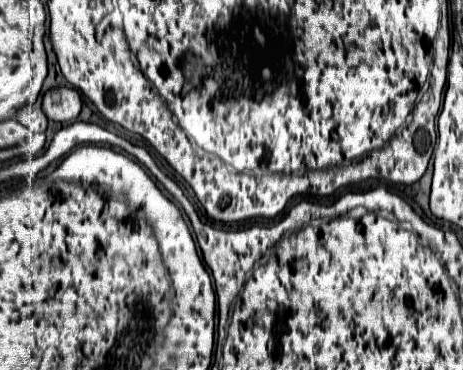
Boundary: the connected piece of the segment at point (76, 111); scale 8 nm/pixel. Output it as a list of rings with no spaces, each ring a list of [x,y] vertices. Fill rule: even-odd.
[[[56,87],[46,91],[42,109],[48,119],[58,123],[70,123],[76,121],[76,117],[80,115],[82,99],[74,87]]]

